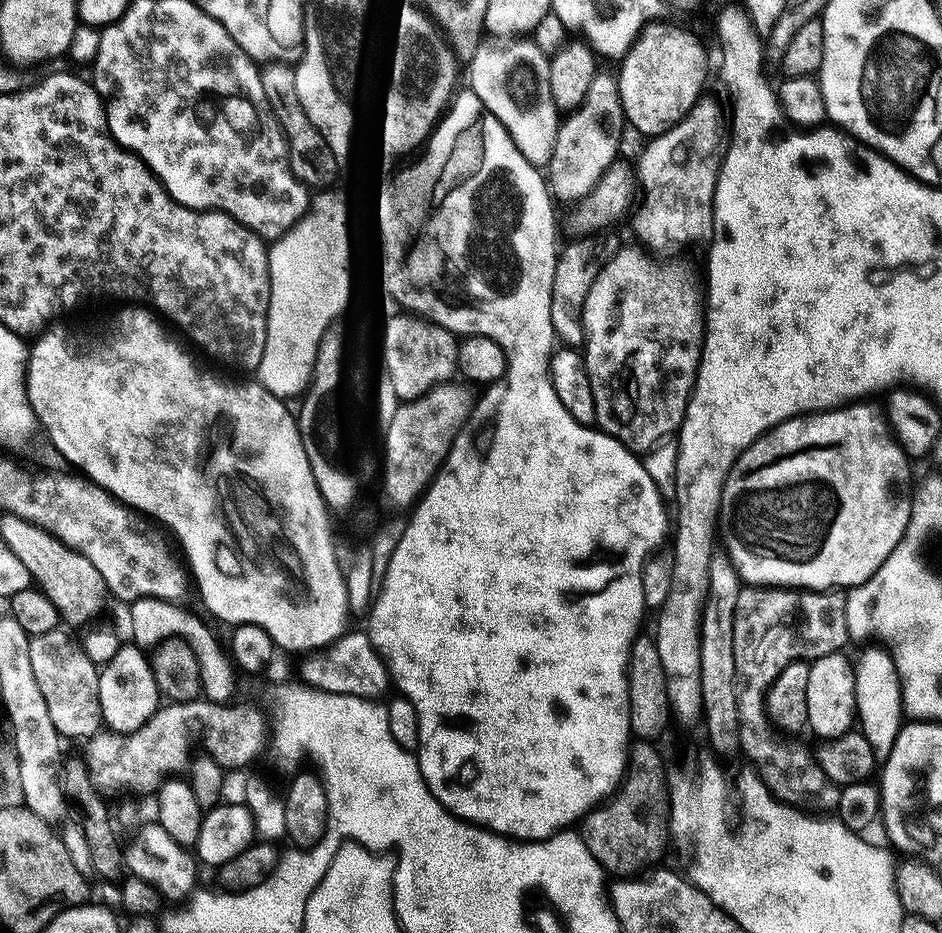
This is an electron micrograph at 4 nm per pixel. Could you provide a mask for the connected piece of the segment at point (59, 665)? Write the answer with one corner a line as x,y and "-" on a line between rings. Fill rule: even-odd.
58,627
29,639
31,669
34,670
34,681
38,684
38,690
42,690
42,698
46,698
46,710
50,714
50,722
54,722
56,731
61,737
73,736
74,739
83,741
87,737
95,736
102,728
104,715
98,694
100,674
96,663
86,654
83,643
64,631
68,630

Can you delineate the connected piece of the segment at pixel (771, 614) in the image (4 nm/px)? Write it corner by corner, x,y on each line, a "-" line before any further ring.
747,585
741,587
739,592
738,602
735,606
735,616
734,616
734,652
735,652
735,674
736,674
736,684
737,684
737,700
739,702
739,718
740,718
740,749
743,756
750,758
757,765
754,765
758,769
758,774
760,778
764,781
765,785
775,797
784,804
789,804
792,807
801,810
811,810
816,814
828,814
831,810
839,809
840,807
840,788
836,785
833,780
831,780
828,775
820,767
817,766
815,757
808,751
798,750
796,748
786,748
776,744
775,740
770,738
771,727
767,722
767,715
765,710
766,704
766,693
771,688
773,681
780,676
781,670
786,666
802,662
811,662
817,660
819,657
824,657
826,654
832,652
841,651
845,646
844,643
849,643
850,637
847,630
847,602
845,600
845,593
840,590
797,590
797,589
785,589
778,586
755,586

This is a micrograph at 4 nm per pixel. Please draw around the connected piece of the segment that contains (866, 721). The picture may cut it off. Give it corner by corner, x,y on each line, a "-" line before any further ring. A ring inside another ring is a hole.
872,648
855,663
855,696
860,730
871,744
878,762
887,760
893,742
902,727
903,708
900,699
900,681
896,676
895,664
887,651

